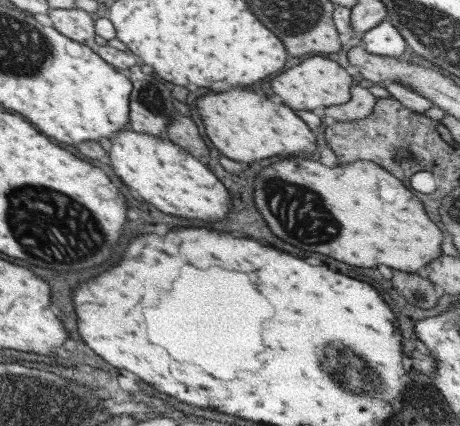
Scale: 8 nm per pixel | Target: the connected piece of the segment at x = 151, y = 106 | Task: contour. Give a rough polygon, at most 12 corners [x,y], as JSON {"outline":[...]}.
{"outline":[[137,64],[133,83],[131,130],[167,138],[179,114],[161,80]]}

